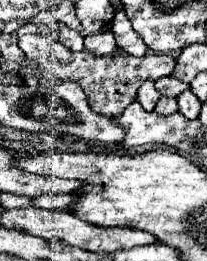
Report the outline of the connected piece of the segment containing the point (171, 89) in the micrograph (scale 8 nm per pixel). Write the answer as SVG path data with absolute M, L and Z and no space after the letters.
M161 77L161 81L155 81L155 89L163 95L163 97L179 97L189 85L183 81L177 81L173 77Z

